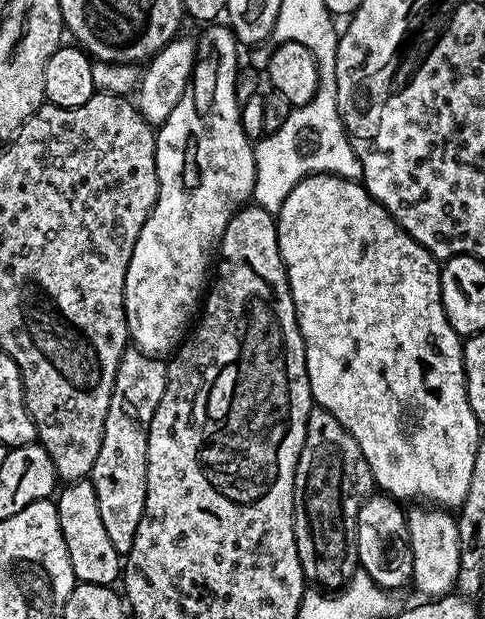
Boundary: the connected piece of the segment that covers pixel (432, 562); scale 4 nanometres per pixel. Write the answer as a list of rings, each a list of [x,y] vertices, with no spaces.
[[[412,505],[406,511],[408,517],[408,544],[412,550],[411,586],[417,587],[424,597],[439,597],[449,594],[456,586],[458,577],[458,525],[456,515],[432,505]]]

